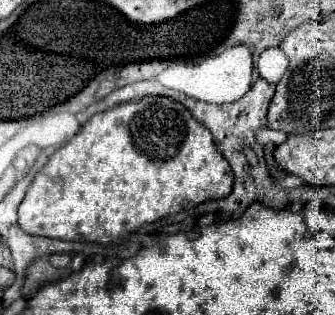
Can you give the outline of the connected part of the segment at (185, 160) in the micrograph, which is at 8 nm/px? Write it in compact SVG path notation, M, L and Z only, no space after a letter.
M144 97L140 103L124 103L94 115L70 143L60 147L34 177L20 209L18 223L24 231L38 237L62 241L86 241L118 245L142 225L154 223L182 209L230 195L234 183L228 161L216 151L212 133L196 125L184 105L168 97Z

